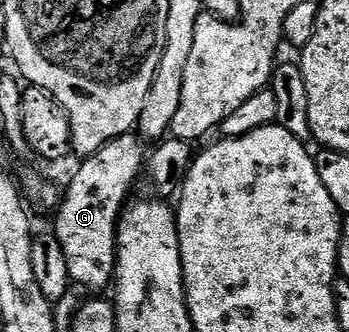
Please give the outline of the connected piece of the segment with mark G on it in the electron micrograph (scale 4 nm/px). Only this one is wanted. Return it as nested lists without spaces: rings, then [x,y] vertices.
[[[129,133],[118,137],[114,141],[110,141],[106,145],[102,145],[102,149],[98,149],[92,155],[85,155],[79,160],[80,168],[72,175],[72,184],[68,188],[63,188],[62,198],[59,200],[58,206],[55,208],[54,214],[56,214],[56,227],[54,227],[54,234],[58,237],[58,245],[62,245],[62,253],[66,253],[66,266],[70,268],[70,277],[72,278],[73,284],[77,288],[85,287],[88,293],[104,293],[104,291],[113,286],[116,278],[116,229],[120,221],[122,212],[125,210],[126,204],[129,202],[128,194],[132,191],[132,186],[136,183],[136,178],[141,178],[142,172],[146,167],[146,147],[142,142],[141,136],[136,133]]]

